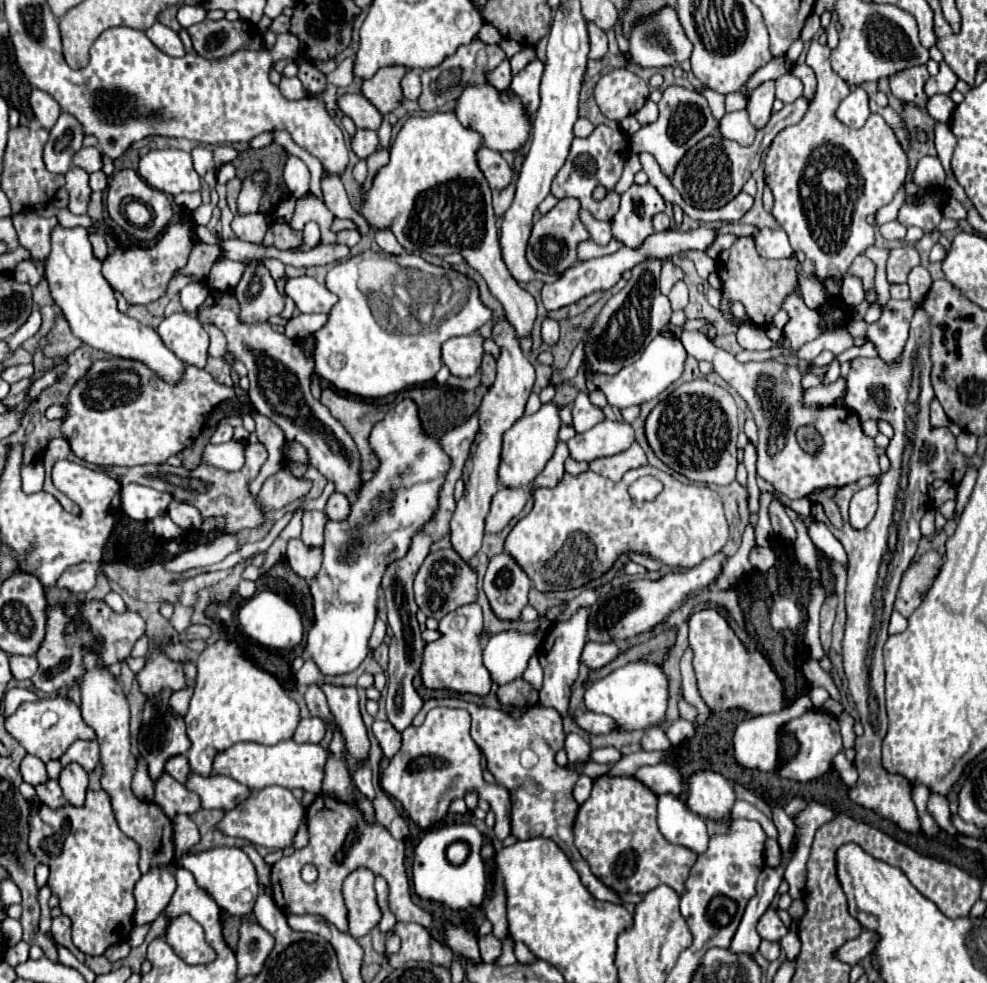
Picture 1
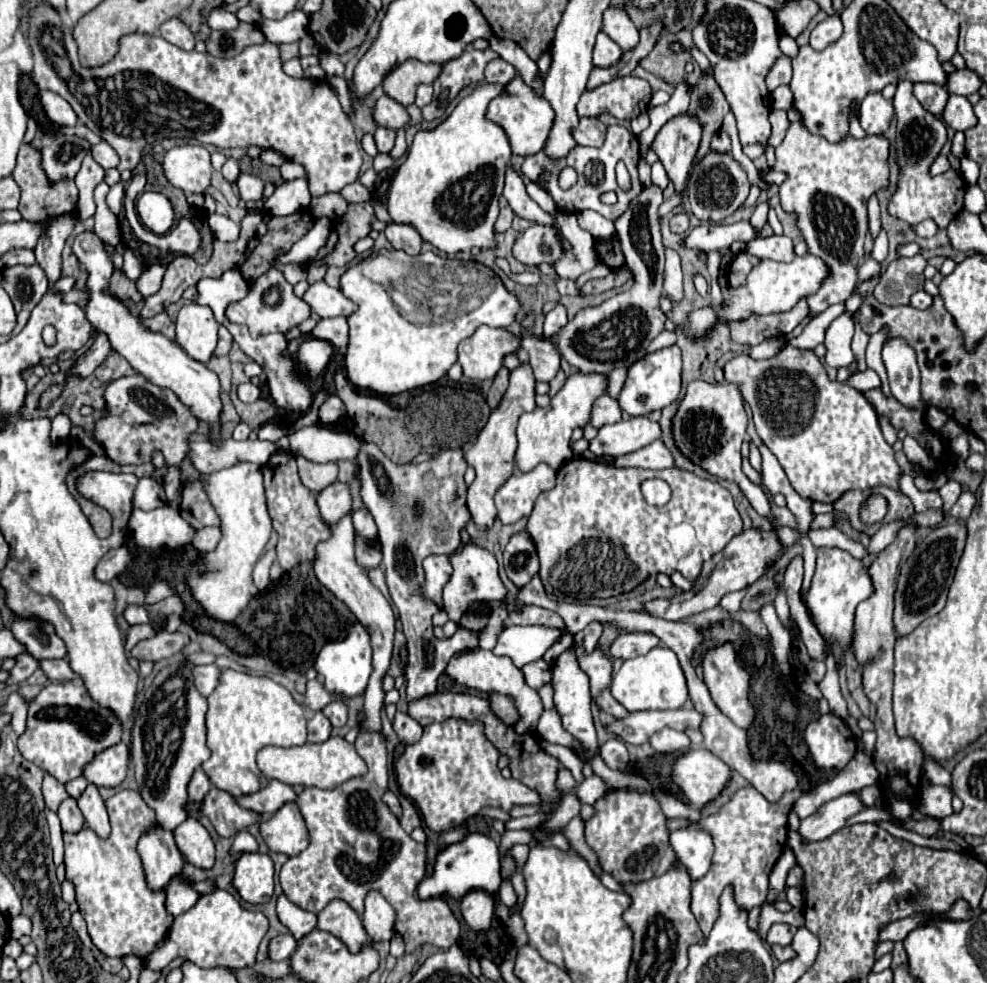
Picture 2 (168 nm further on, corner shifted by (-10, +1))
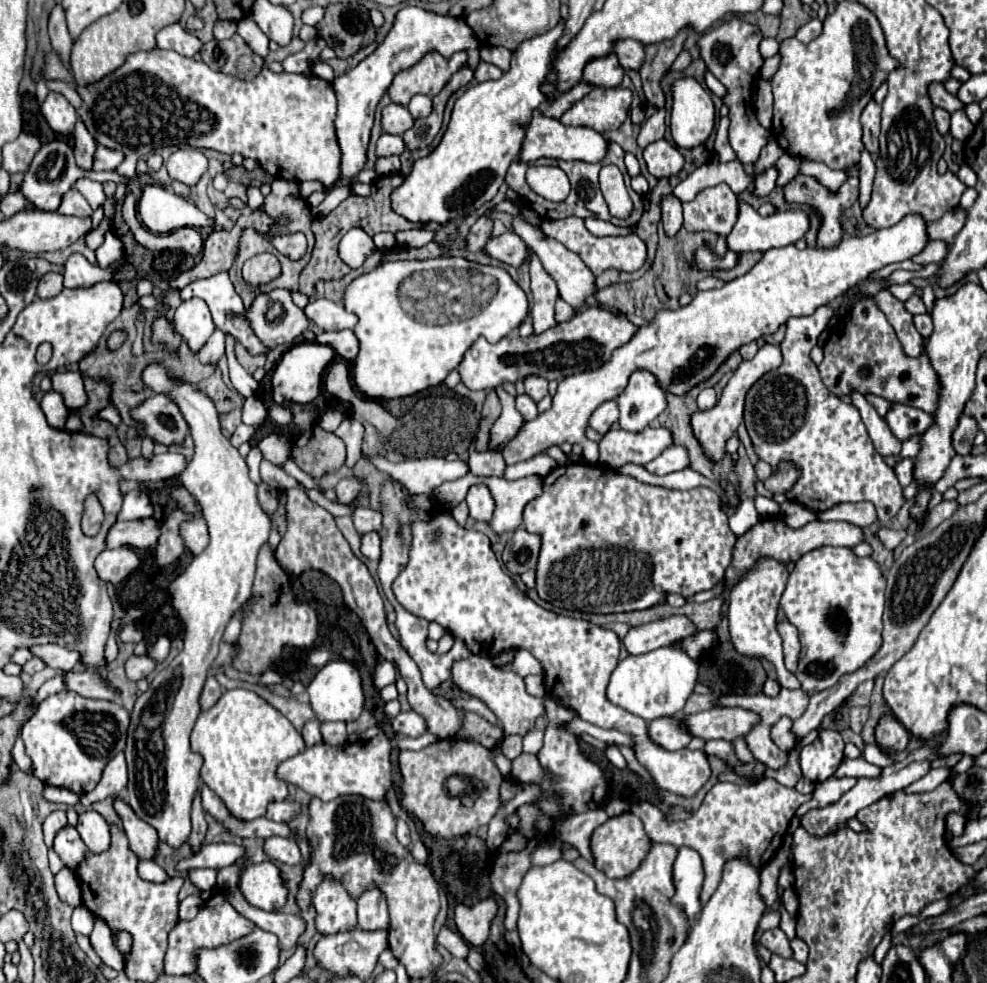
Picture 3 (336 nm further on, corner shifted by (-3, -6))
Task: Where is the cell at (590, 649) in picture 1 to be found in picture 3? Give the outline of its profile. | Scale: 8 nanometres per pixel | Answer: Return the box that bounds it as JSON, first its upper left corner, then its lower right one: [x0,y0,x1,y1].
[624,617,696,655]

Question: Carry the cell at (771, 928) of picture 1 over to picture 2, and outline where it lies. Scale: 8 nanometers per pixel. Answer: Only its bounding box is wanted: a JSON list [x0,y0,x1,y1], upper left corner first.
[767,924,795,946]

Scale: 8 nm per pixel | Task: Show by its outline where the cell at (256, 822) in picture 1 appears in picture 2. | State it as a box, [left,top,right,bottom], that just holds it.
[261,802,307,856]

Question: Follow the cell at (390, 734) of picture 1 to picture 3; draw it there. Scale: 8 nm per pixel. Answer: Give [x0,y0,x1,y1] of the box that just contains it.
[392,711,426,739]

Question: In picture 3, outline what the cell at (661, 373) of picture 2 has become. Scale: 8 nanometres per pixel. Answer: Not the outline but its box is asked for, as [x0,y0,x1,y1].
[616,369,668,431]

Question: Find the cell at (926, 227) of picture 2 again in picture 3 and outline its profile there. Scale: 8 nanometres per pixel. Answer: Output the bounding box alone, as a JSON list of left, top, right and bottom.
[926,207,966,243]

